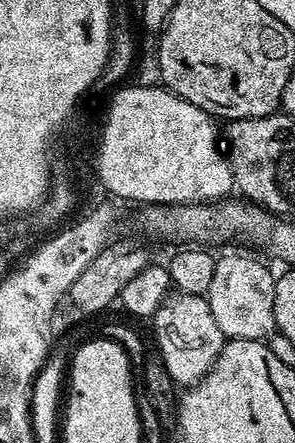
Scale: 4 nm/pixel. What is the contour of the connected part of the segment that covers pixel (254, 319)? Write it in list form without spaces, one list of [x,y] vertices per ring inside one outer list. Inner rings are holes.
[[[221,256],[216,259],[216,270],[212,277],[212,286],[206,291],[208,306],[212,306],[212,318],[216,318],[216,326],[220,326],[223,337],[232,340],[265,341],[274,326],[274,282],[275,273],[270,273],[266,264],[261,264],[254,256]]]

